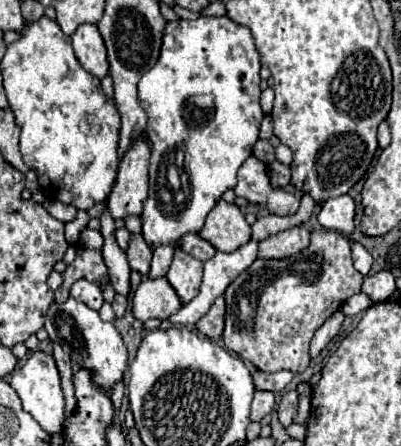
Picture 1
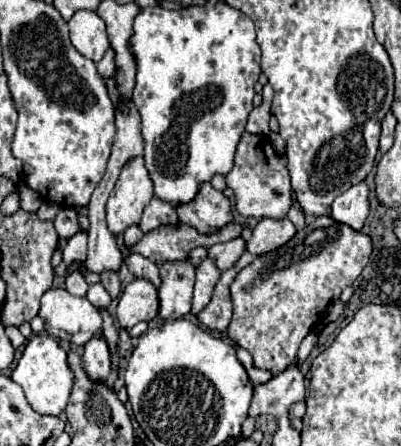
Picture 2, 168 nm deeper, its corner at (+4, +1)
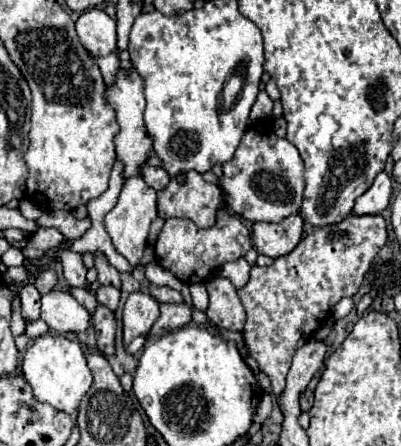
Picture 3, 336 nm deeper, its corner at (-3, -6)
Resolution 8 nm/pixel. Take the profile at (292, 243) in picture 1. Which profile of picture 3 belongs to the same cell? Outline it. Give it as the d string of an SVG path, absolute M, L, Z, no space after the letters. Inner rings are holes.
M288 216L280 222L256 222L252 226L252 242L258 254L278 258L296 248L302 238L302 216Z

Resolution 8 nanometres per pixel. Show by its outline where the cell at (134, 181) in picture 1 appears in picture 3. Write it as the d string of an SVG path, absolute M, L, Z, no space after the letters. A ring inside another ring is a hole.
M140 176L130 178L122 186L122 192L118 196L118 204L106 214L104 226L106 226L106 232L108 232L116 252L122 254L132 266L136 266L144 254L148 230L150 230L150 224L156 220L156 216L158 216L156 214L156 190L152 190Z

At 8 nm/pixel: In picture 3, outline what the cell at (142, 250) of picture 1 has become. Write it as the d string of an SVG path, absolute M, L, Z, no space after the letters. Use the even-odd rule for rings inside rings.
M150 286L150 294L158 302L172 302L172 304L182 304L184 302L180 292L176 292L172 288L166 288L166 286Z

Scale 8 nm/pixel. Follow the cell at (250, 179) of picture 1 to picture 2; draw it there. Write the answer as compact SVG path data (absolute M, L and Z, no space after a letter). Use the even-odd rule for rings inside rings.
M243 133L241 143L237 145L235 165L225 177L227 187L235 191L235 209L243 217L271 217L283 219L291 207L291 183L287 173L287 159L277 155L271 143L259 135Z

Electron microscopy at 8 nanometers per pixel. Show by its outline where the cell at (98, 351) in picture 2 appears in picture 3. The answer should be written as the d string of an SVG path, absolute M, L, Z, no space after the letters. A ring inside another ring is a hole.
M98 304L94 314L92 314L92 322L94 322L94 328L96 328L98 350L106 356L114 354L114 332L116 332L114 312L110 308L106 308L104 304Z

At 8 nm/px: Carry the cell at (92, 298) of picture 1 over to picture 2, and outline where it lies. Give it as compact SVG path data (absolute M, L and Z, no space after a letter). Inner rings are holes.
M79 271L67 275L67 277L65 277L65 283L67 283L67 291L69 291L71 295L77 295L77 297L85 297L85 295L87 295L89 285L85 283L85 279L83 279L83 275L81 275Z

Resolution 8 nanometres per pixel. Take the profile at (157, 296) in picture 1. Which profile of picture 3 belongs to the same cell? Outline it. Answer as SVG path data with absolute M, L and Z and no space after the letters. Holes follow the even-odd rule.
M134 292L124 304L124 344L128 346L136 336L146 336L160 316L158 302L144 292Z

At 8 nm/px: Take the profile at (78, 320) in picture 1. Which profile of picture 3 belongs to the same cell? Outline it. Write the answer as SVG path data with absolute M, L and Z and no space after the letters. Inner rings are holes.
M52 290L42 296L40 318L58 334L84 332L90 324L90 312L72 298L70 292Z

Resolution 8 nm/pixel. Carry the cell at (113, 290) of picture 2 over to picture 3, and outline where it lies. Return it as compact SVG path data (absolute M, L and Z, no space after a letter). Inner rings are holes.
M94 252L92 256L94 256L94 266L98 270L98 282L120 288L120 274L118 274L118 270L114 266L110 266L106 256L102 252Z

